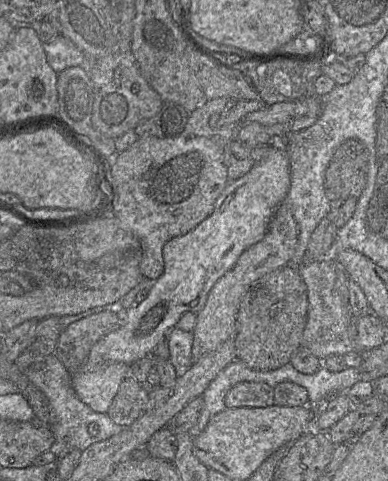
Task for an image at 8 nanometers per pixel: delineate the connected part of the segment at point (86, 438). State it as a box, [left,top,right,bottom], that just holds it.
[31,354,128,451]

